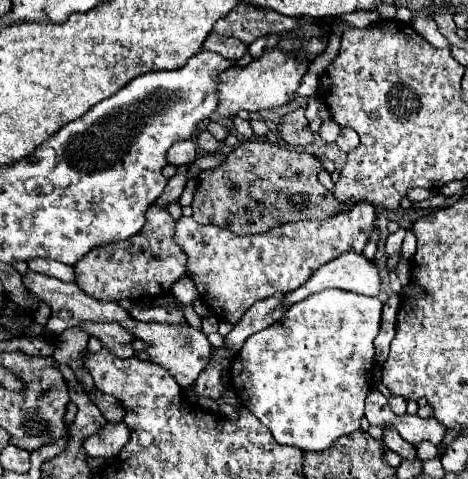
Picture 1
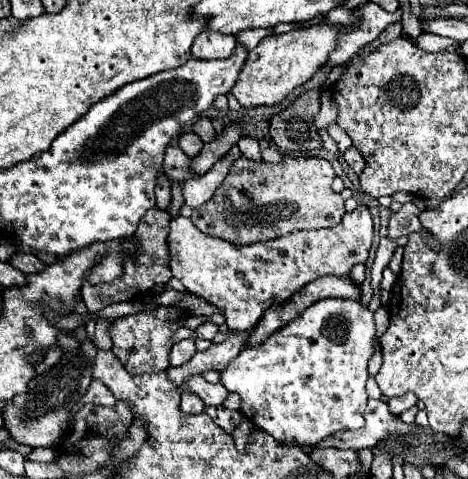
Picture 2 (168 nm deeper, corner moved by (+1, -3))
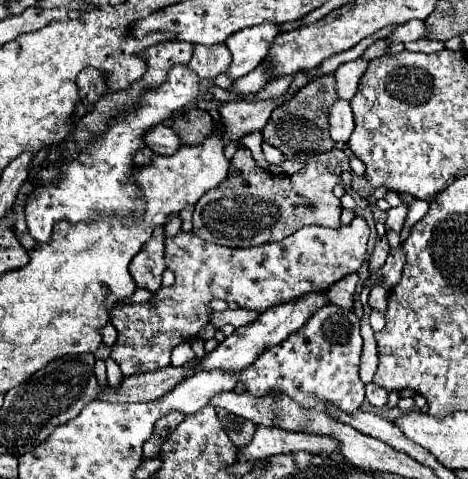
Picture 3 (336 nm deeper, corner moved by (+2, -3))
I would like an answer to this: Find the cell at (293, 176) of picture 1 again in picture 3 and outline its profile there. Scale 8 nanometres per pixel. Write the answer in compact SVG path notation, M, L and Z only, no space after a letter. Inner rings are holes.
M238 149L236 155L230 161L230 173L228 177L212 191L204 193L204 197L196 203L194 209L194 233L202 237L204 241L212 241L226 247L254 247L264 245L270 241L282 241L284 237L290 237L298 229L306 225L320 225L320 227L340 227L340 213L342 205L340 199L332 193L334 185L338 183L338 177L320 161L308 161L304 163L304 169L294 175L272 175L256 165L248 149Z

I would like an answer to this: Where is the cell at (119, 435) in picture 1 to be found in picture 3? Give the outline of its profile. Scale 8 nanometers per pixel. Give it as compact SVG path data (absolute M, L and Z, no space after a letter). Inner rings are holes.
M109 358L106 360L106 369L108 385L112 388L117 388L123 377L120 368L113 359Z

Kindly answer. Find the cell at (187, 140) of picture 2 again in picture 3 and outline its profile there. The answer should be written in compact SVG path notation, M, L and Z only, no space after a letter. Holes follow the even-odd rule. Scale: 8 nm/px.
M156 125L152 131L148 131L146 145L158 155L174 155L182 147L182 141L174 129L166 125Z

